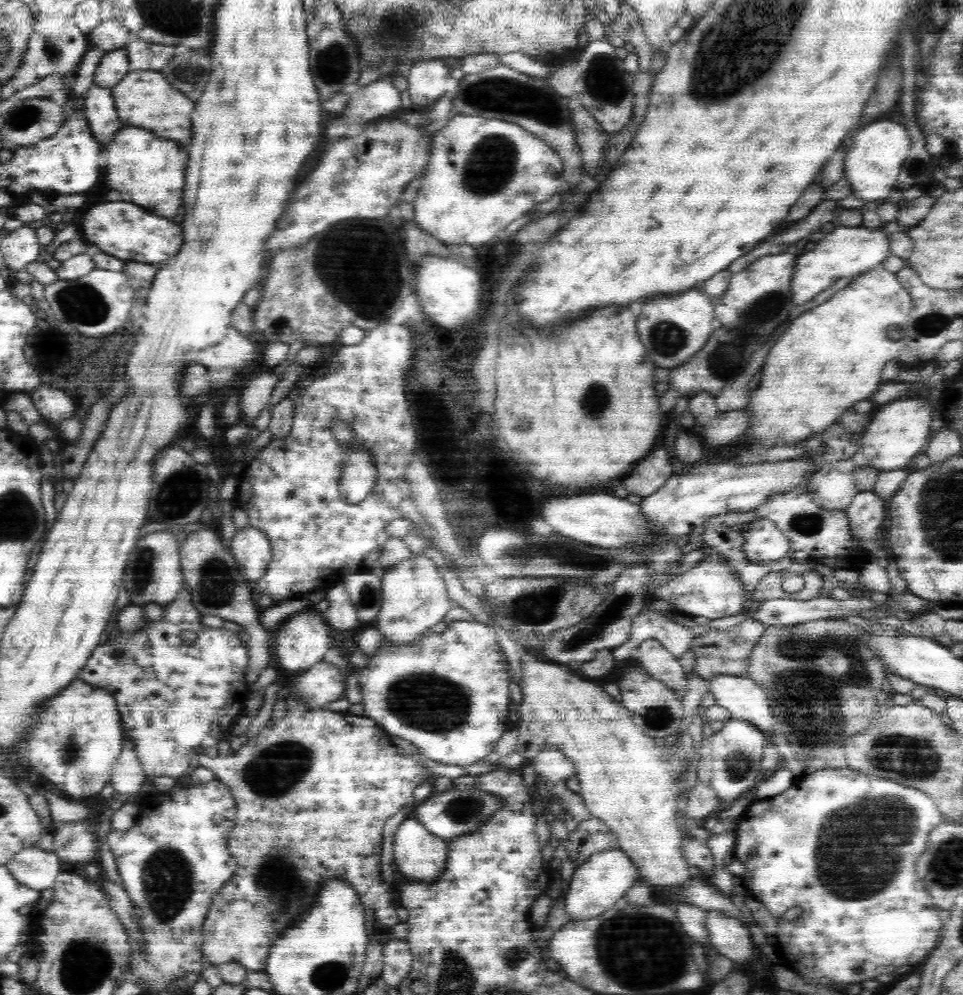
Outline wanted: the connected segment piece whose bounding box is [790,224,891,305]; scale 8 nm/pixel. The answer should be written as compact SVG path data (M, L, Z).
M837 225L832 233L827 234L808 249L798 255L791 280L791 301L801 305L823 290L836 284L840 278L865 273L881 265L890 256L890 237L882 227L868 229L864 225Z

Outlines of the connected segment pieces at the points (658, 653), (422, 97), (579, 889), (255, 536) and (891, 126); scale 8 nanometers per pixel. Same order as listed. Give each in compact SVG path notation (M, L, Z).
M649 638L634 648L631 657L646 673L674 689L680 700L687 692L687 679L679 658L673 656L660 641Z
M432 58L414 63L410 68L407 90L411 96L413 107L432 104L432 100L446 93L448 78L451 78L452 68L446 66L441 58Z
M618 846L592 854L583 865L576 868L574 878L570 880L570 888L564 900L566 911L571 916L570 922L597 917L607 911L625 896L638 876L641 876L640 871Z
M249 526L236 533L230 552L246 581L262 578L272 561L268 536L262 530Z
M879 120L864 126L862 130L858 130L856 134L849 136L847 153L845 161L845 179L851 185L851 191L856 198L862 198L864 202L877 202L878 204L886 202L895 187L899 178L900 169L910 154L912 139L908 129L898 122L890 122L890 120Z

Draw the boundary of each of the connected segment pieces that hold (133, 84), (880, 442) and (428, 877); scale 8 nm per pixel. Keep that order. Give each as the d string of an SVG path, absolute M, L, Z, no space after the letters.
M133 71L122 78L111 89L114 97L114 105L120 121L124 124L132 124L132 127L140 127L151 130L158 138L176 140L180 144L188 144L192 136L190 128L190 116L194 110L194 102L174 90L164 75L158 71Z
M916 395L914 398L887 403L862 431L858 450L851 458L854 468L876 467L879 471L889 471L909 466L915 456L926 449L932 418L932 406L927 397Z
M411 814L412 818L406 817L402 820L398 832L396 832L396 838L394 838L394 870L396 878L414 879L414 881L435 881L445 869L447 854L449 846L447 845L446 839L442 839L430 833L417 818Z

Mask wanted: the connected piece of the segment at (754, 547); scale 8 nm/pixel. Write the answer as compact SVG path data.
M760 518L742 526L744 555L750 563L774 562L790 555L790 544L772 520Z

